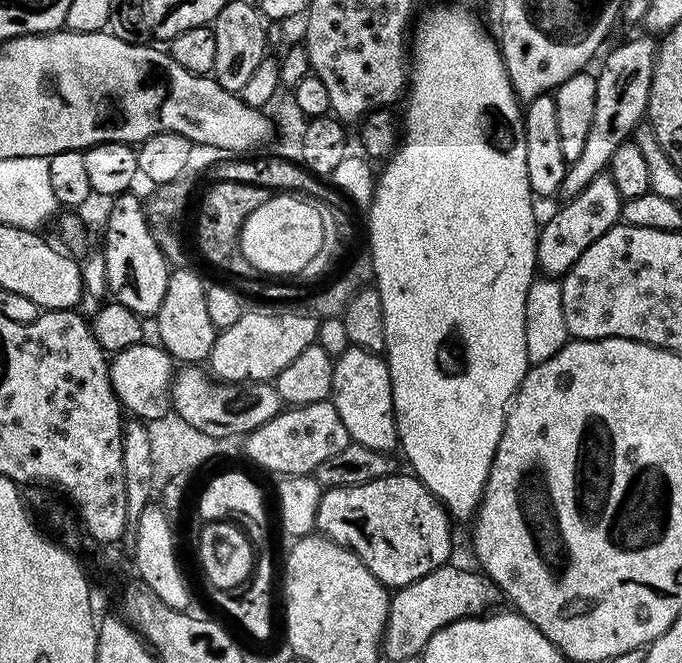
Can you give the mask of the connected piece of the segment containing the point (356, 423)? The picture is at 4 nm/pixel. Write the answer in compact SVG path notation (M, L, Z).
M349 347L332 366L333 406L348 431L351 443L370 446L375 452L391 453L397 447L396 415L392 409L392 379L388 361L379 352Z

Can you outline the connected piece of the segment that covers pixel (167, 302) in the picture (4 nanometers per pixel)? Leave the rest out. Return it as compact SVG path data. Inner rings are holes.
M180 266L168 273L168 285L166 286L166 298L162 298L162 306L156 311L154 323L156 323L156 332L158 343L173 361L179 362L184 366L196 366L201 362L207 361L212 354L212 347L218 335L218 329L214 322L210 322L210 314L206 310L206 294L208 288L204 280L196 272L191 272L188 266Z

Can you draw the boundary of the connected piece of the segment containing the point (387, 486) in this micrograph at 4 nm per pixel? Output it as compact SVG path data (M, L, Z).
M400 475L383 476L362 486L329 488L321 495L316 515L319 535L326 536L335 544L350 549L364 563L366 570L370 570L370 574L374 574L374 578L381 580L389 590L404 588L410 582L418 582L418 578L426 578L426 574L438 570L453 559L454 521L448 515L448 509L425 484L416 479L415 475Z

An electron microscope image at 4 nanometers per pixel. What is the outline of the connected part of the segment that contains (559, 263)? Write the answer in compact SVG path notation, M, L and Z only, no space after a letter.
M611 175L596 176L594 182L582 190L582 194L565 199L563 203L545 224L543 221L536 237L536 262L539 271L548 278L562 278L566 275L586 251L586 246L594 246L594 242L598 242L606 230L621 223L622 198Z

